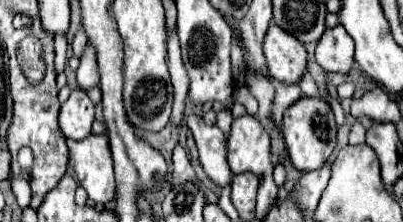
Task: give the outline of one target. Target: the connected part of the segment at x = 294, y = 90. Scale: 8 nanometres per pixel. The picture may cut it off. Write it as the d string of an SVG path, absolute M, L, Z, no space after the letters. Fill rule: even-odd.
M273 83L275 85L275 107L273 107L273 117L275 117L275 123L279 125L281 123L281 115L283 111L293 105L299 97L303 97L301 93L301 87L299 85L287 85L287 83Z

